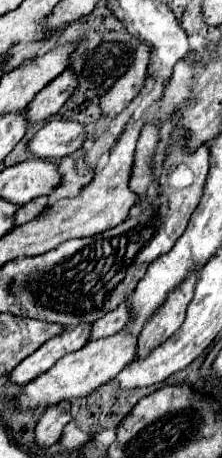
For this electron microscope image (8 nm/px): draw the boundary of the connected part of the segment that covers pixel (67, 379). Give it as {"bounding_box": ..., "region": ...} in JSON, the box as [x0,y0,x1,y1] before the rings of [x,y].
{"bounding_box":[20,329,138,407],"region":[[[128,329],[118,331],[116,335],[102,337],[96,341],[90,341],[82,349],[64,355],[52,369],[36,377],[28,383],[28,391],[24,391],[24,399],[20,399],[20,407],[48,407],[60,401],[74,401],[82,399],[100,385],[114,379],[122,367],[126,367],[130,361],[136,359],[138,349],[138,337],[132,335]]]}

